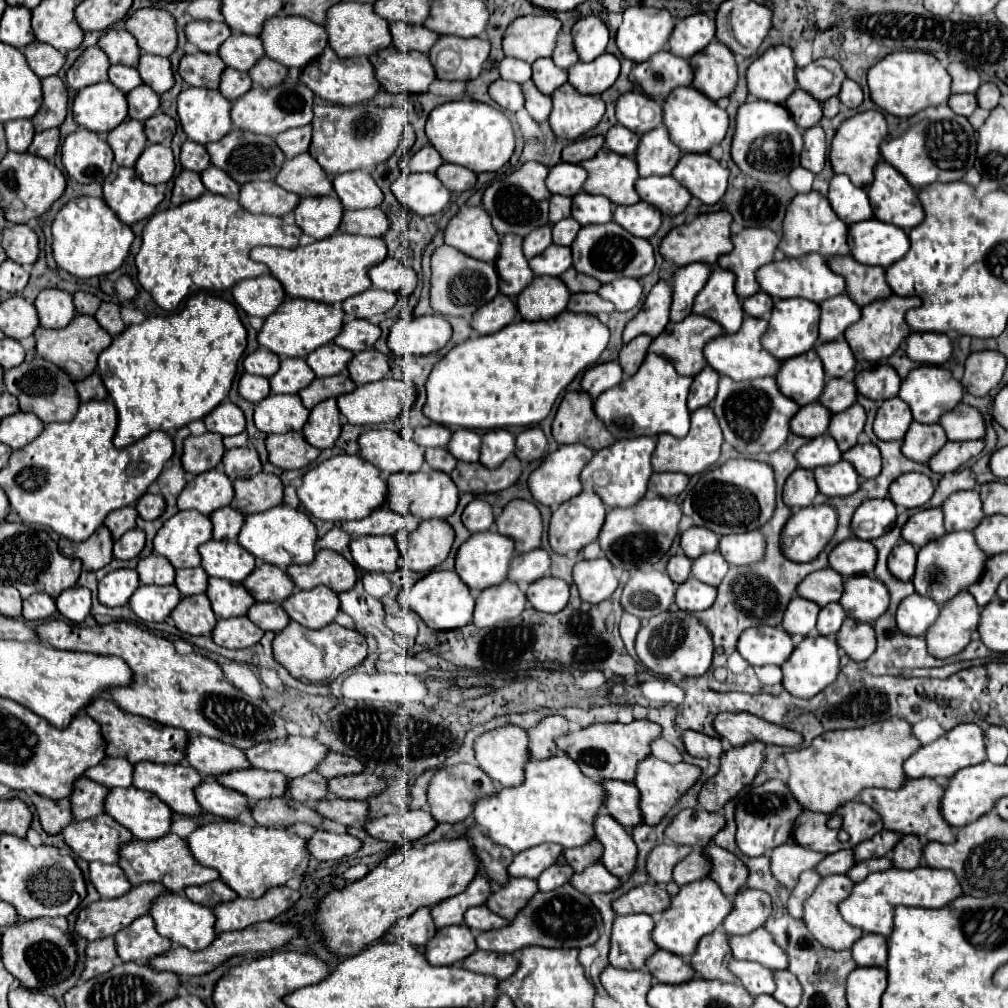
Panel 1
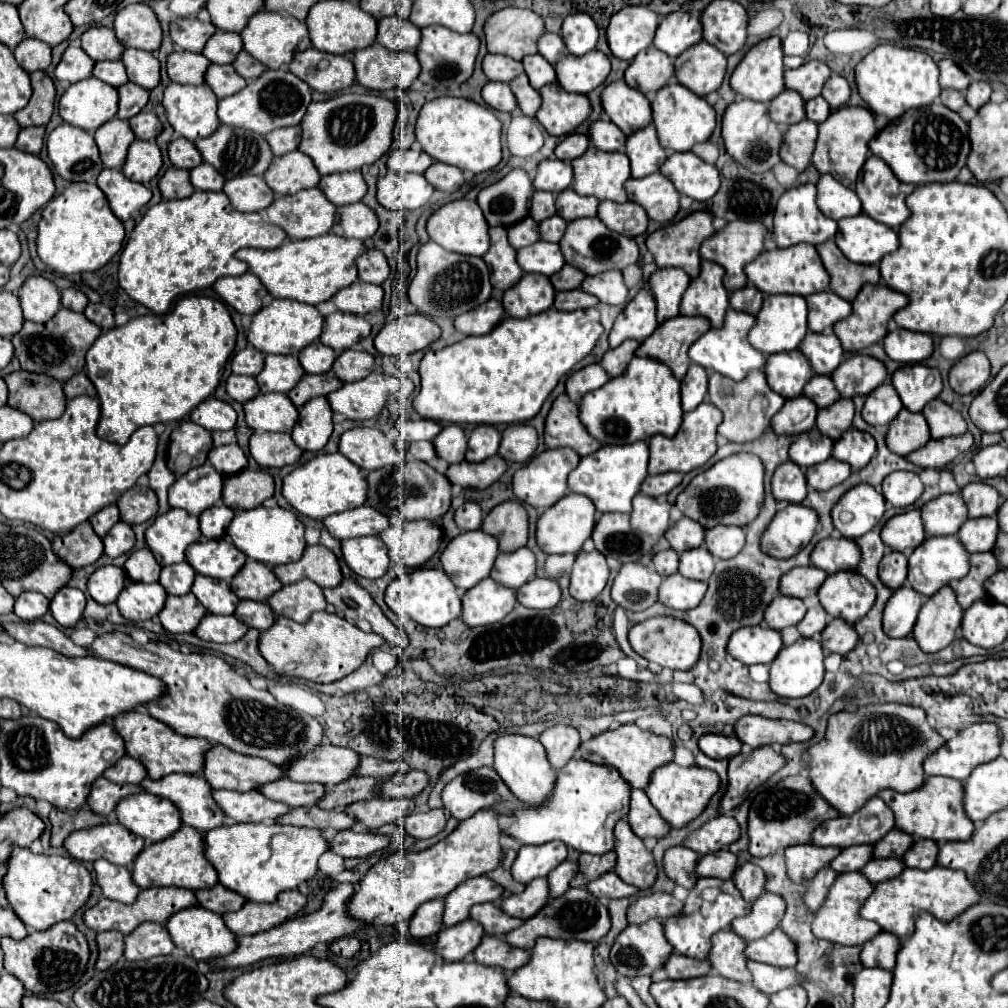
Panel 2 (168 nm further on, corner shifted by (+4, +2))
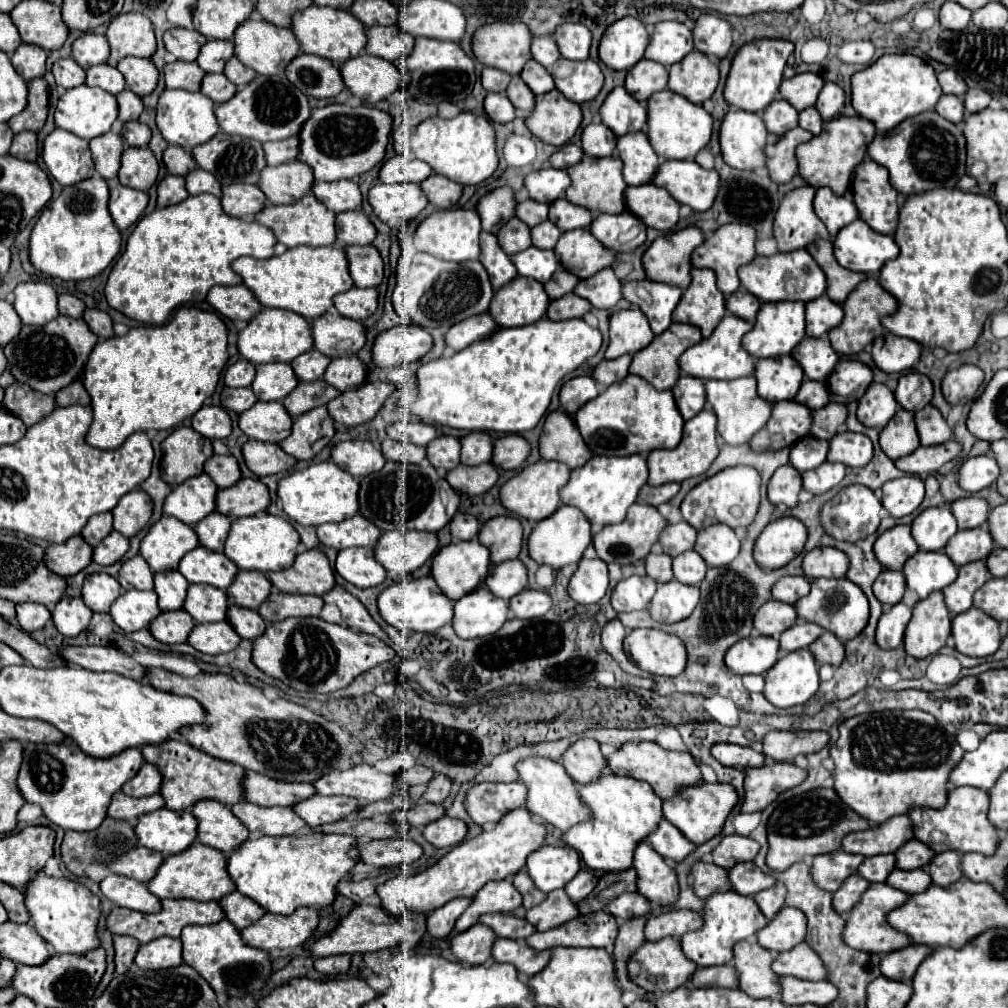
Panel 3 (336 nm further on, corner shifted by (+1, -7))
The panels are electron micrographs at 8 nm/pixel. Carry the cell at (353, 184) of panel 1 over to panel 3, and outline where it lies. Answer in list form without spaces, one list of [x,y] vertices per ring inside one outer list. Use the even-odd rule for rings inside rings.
[[[341,179],[341,181],[333,181],[333,183],[315,183],[313,195],[319,201],[323,201],[323,205],[327,205],[327,209],[331,209],[335,213],[361,209],[361,203],[363,203],[361,189],[351,179]]]

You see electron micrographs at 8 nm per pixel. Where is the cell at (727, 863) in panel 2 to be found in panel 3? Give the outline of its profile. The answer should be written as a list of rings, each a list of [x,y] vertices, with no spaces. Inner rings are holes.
[[[737,863],[735,867],[727,869],[731,887],[741,895],[755,895],[771,885],[775,885],[775,879],[771,875],[765,875],[759,871],[753,863]]]

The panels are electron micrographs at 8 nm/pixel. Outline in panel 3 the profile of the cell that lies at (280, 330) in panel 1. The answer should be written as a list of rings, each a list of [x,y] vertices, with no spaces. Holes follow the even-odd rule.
[[[263,309],[249,321],[249,325],[243,331],[239,331],[237,347],[239,353],[253,365],[273,363],[273,361],[291,363],[295,357],[313,347],[313,333],[309,321],[303,315],[285,309]]]

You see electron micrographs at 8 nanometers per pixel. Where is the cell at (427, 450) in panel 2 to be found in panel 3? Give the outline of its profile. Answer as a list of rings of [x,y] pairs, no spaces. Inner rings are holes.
[[[389,437],[381,443],[381,449],[389,461],[399,461],[399,463],[415,463],[417,465],[427,457],[425,447],[411,445],[411,443],[399,443]]]

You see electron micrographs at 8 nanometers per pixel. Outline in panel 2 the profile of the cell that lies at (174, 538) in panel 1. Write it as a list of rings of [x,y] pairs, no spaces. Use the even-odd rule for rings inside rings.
[[[176,508],[160,514],[146,530],[146,544],[160,566],[184,562],[184,550],[198,540],[202,540],[198,518]]]

